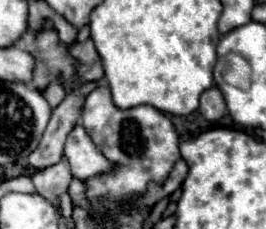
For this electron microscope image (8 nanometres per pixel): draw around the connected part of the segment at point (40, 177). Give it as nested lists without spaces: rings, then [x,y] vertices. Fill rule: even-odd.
[[[62,157],[60,163],[44,169],[44,171],[36,171],[36,173],[32,175],[32,183],[34,183],[36,191],[38,191],[44,199],[48,199],[50,203],[54,203],[54,207],[58,209],[58,213],[60,213],[60,207],[58,207],[56,197],[58,197],[62,191],[68,189],[70,181],[72,181],[72,175],[70,175],[70,165],[66,163],[66,157]]]

